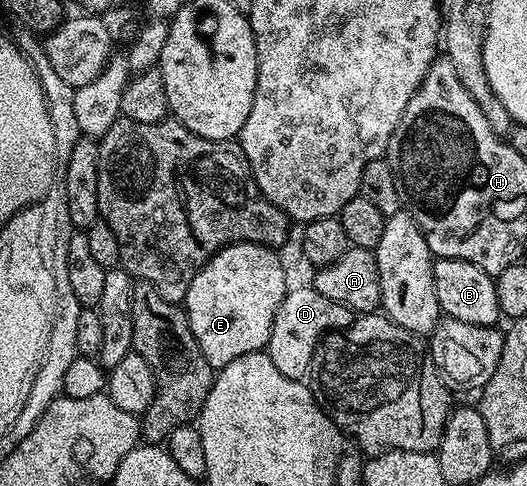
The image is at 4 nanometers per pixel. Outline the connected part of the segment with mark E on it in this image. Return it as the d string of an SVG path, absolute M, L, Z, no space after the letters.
M236 242L222 248L190 280L182 309L202 348L202 356L219 368L243 354L267 347L274 316L290 289L284 266L275 249L256 242Z

